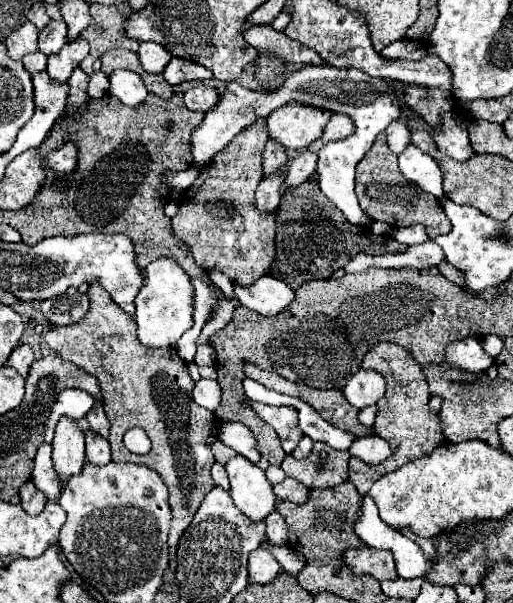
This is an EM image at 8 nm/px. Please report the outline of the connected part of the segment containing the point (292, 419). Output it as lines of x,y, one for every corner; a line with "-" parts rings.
250,401
250,407
256,411
256,415
274,427
274,431
280,437
282,449
286,453
292,453
302,439
302,429
298,427
298,411
292,407
272,407
272,405
262,405
256,401

